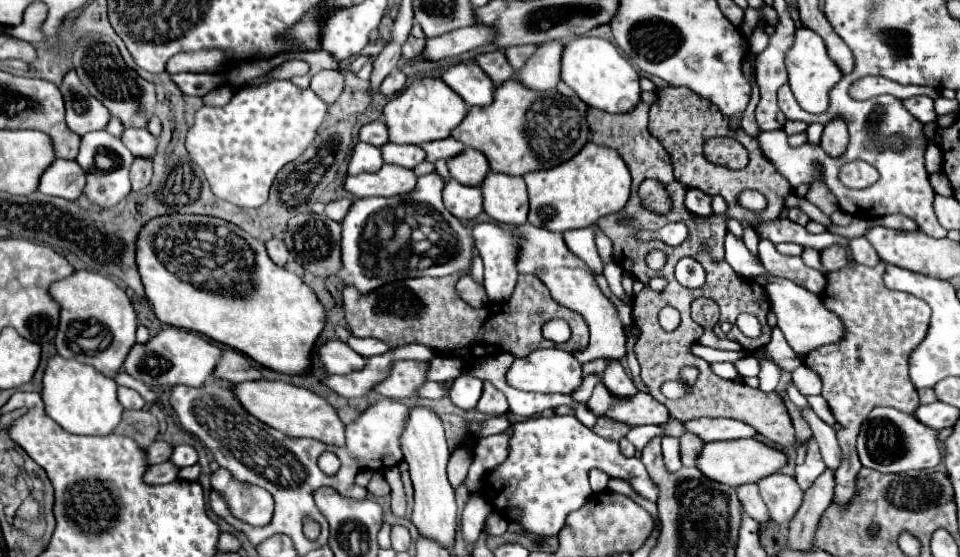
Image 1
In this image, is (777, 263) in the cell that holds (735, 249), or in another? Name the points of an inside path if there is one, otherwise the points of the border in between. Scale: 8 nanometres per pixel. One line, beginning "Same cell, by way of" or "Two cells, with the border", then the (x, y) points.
Two cells, with the border (754, 280), (757, 276), (766, 275), (766, 270), (764, 269), (764, 267), (761, 266), (759, 260)

